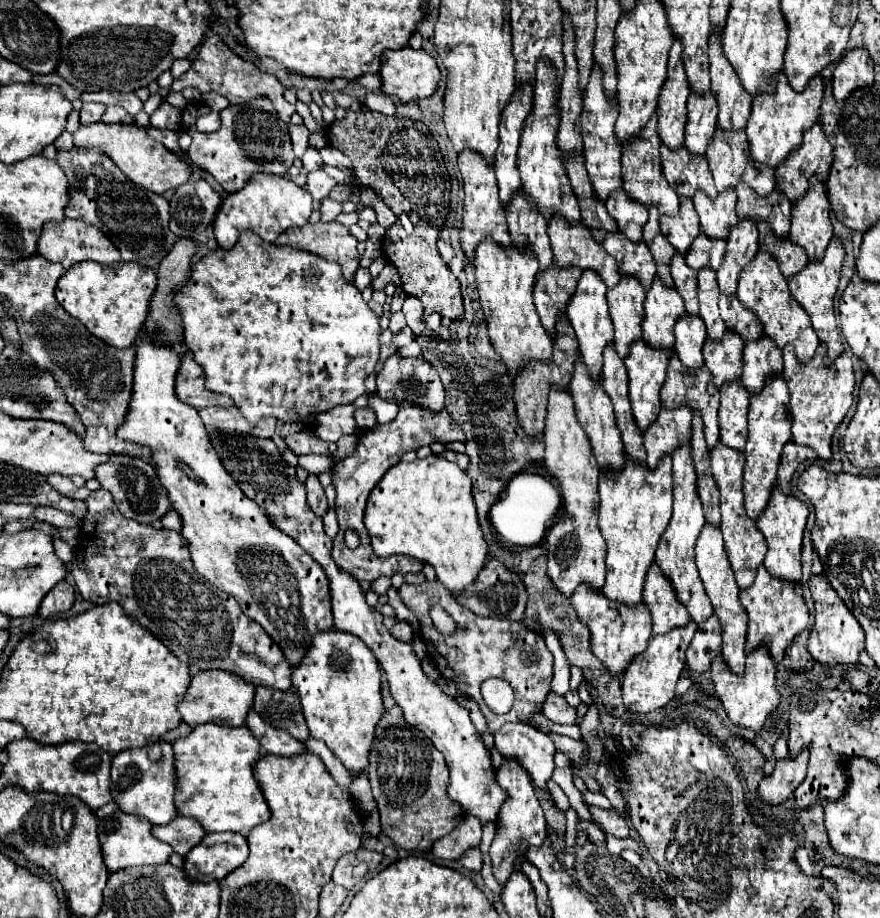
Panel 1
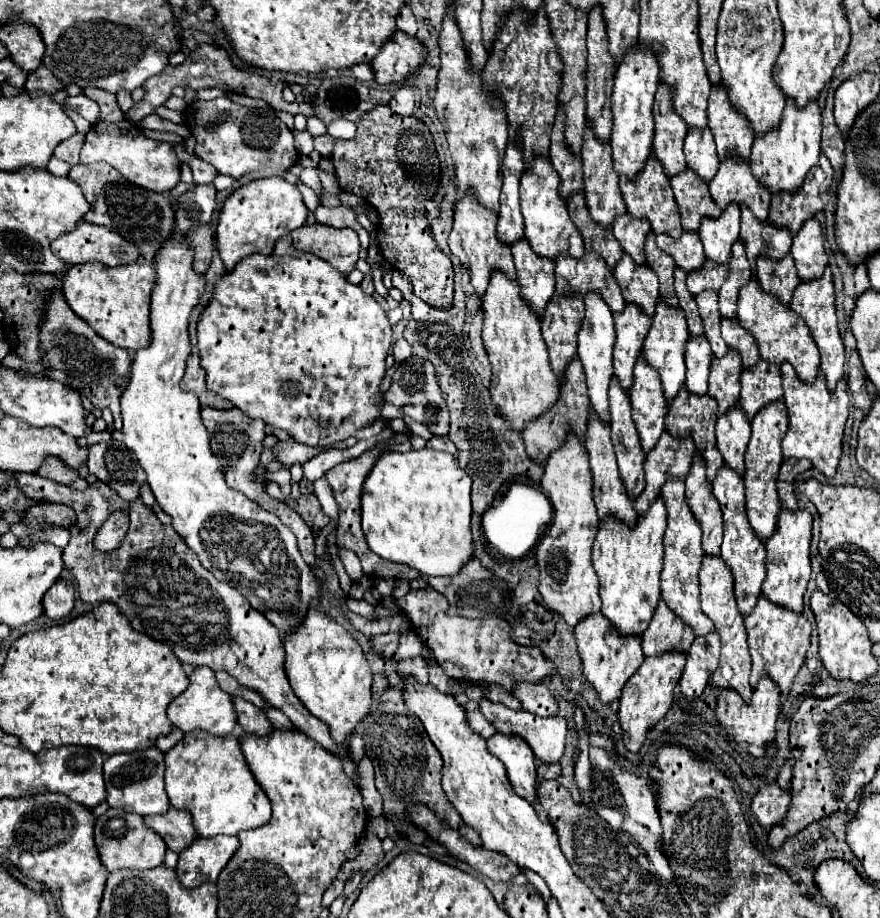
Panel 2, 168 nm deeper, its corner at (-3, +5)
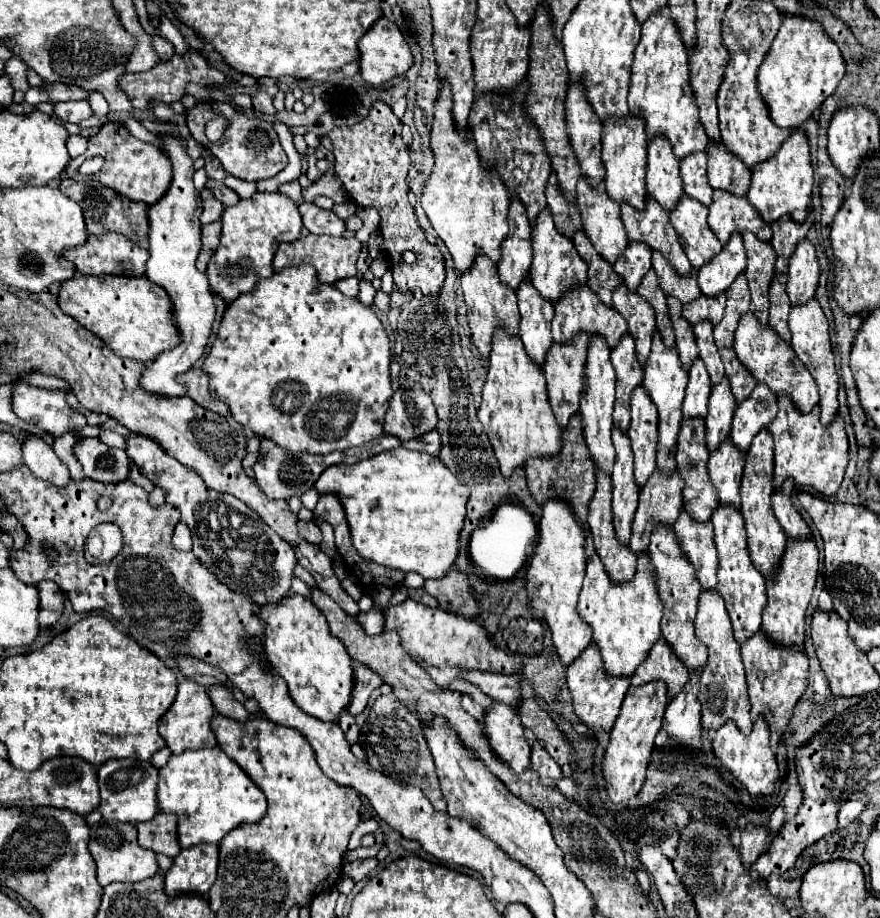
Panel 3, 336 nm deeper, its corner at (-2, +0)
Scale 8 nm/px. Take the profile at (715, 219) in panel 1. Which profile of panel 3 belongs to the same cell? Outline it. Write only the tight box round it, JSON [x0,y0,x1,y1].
[697,235,745,297]

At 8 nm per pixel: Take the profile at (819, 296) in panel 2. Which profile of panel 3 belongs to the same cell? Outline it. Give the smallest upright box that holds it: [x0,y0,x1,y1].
[789,299,839,427]

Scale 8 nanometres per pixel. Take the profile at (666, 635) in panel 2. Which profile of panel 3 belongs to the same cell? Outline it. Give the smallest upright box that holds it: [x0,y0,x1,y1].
[631,639,689,699]

